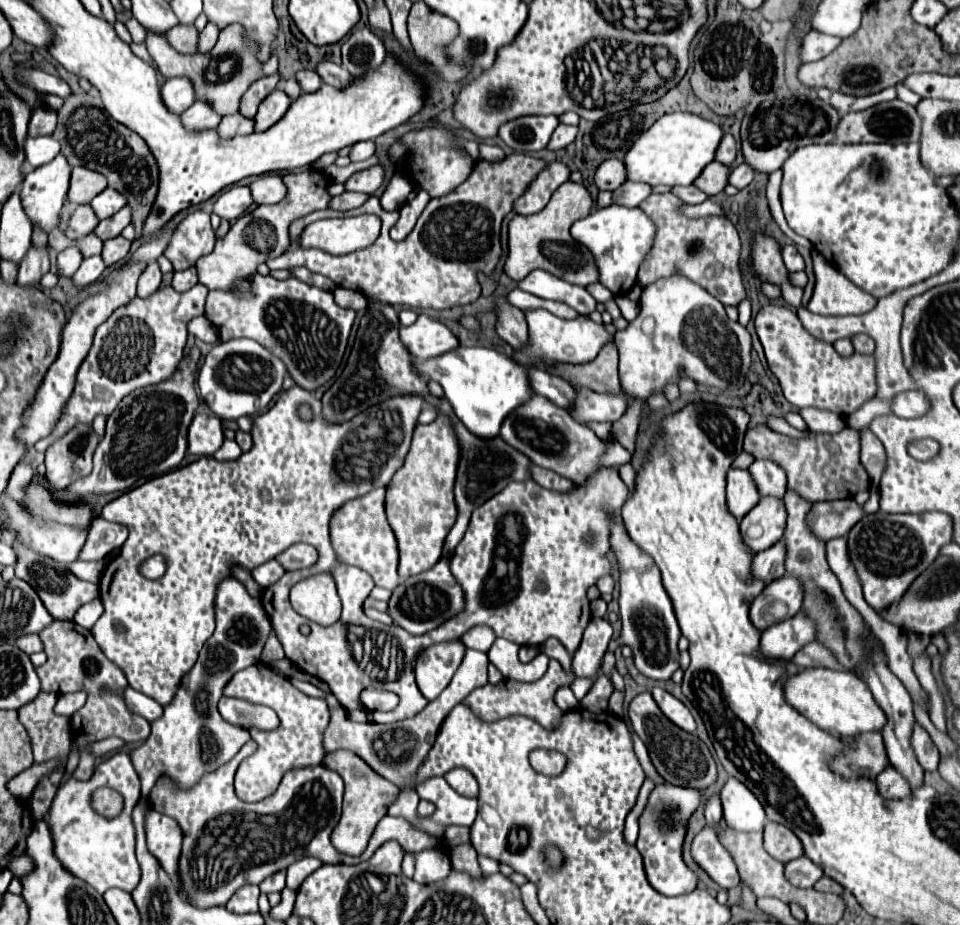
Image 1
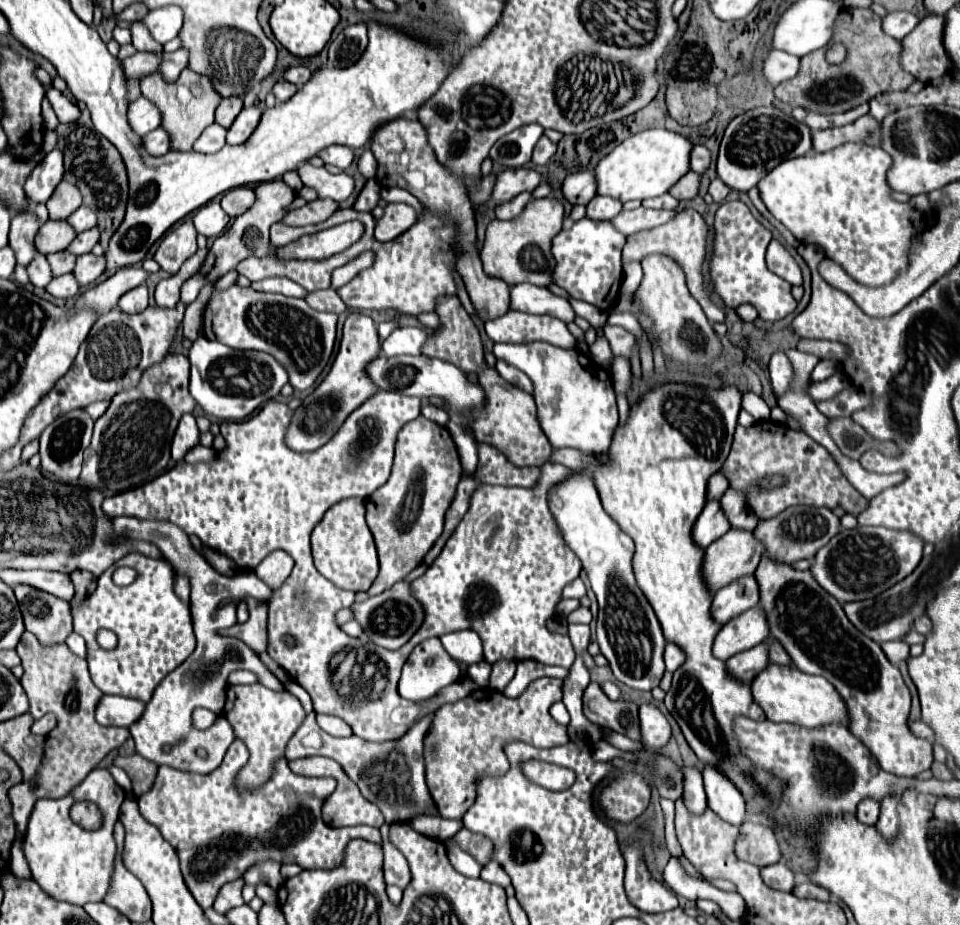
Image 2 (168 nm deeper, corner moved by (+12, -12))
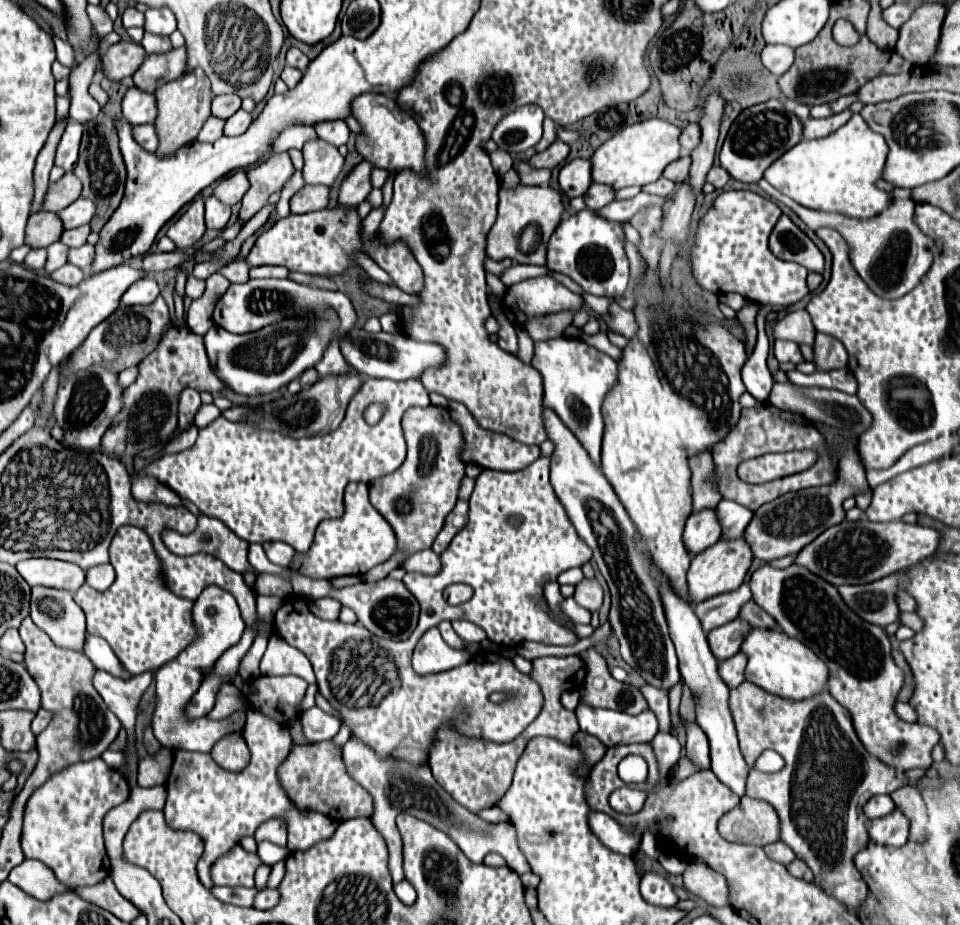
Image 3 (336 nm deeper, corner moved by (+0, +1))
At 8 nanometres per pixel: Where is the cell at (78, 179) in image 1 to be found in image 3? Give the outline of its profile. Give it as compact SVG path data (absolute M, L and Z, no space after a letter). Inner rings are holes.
M65 172L61 180L57 180L55 184L49 184L47 204L43 204L43 210L61 212L69 204L73 204L81 196L81 192L83 192L81 180L73 172Z

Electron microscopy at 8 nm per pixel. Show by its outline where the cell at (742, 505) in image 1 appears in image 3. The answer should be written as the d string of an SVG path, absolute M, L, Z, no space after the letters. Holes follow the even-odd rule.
M705 508L689 516L683 532L685 534L683 542L687 544L687 550L691 550L693 554L699 554L711 544L715 544L721 538L721 532L723 530L715 508Z

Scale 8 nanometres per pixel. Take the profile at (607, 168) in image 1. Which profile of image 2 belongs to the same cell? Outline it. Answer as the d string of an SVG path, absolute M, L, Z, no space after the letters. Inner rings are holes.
M577 171L567 175L561 191L571 205L587 205L597 195L597 181L593 171Z

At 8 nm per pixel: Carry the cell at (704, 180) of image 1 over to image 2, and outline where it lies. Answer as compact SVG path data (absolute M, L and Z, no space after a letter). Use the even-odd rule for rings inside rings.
M689 171L685 173L683 179L679 179L671 189L669 193L677 199L677 201L691 201L697 193L699 193L699 175Z

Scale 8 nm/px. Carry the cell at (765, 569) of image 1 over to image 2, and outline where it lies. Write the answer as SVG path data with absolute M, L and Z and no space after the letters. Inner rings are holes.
M753 575L741 577L739 581L725 585L713 595L711 617L719 625L725 625L727 621L735 619L739 613L745 613L747 609L755 607L757 601L759 601L759 587L755 577Z

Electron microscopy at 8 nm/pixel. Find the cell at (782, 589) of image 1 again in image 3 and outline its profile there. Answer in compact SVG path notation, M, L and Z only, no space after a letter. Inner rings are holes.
M735 618L735 620L711 630L707 634L707 640L711 644L711 652L715 654L717 660L725 660L725 658L735 656L751 630L753 630L753 626L741 618Z

